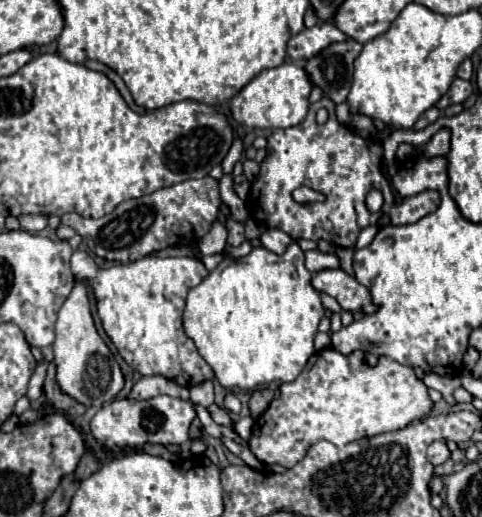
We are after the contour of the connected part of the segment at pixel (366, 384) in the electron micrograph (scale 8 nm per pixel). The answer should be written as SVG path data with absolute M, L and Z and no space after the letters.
M324 348L310 356L294 382L280 386L280 396L256 420L248 448L264 464L292 468L318 440L344 446L354 440L400 430L428 416L432 406L434 402L428 396L426 384L410 366L386 356L380 356L376 366L368 366L362 350L340 354Z

